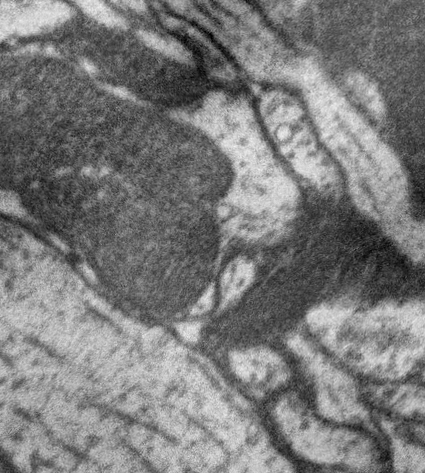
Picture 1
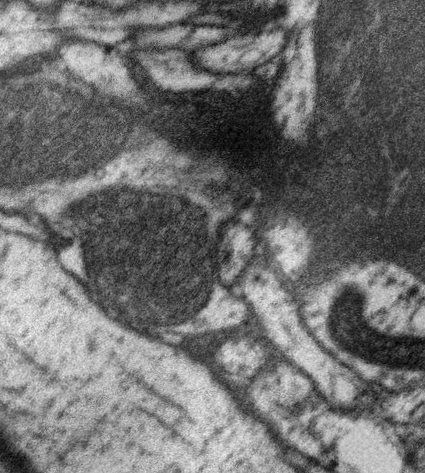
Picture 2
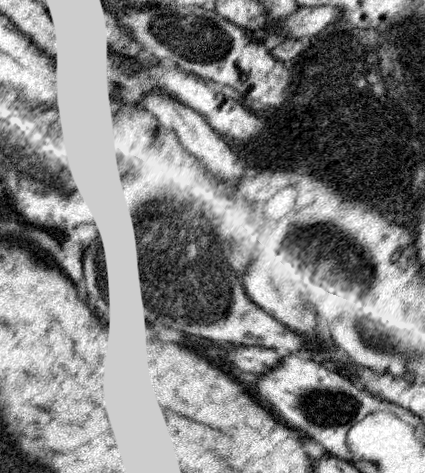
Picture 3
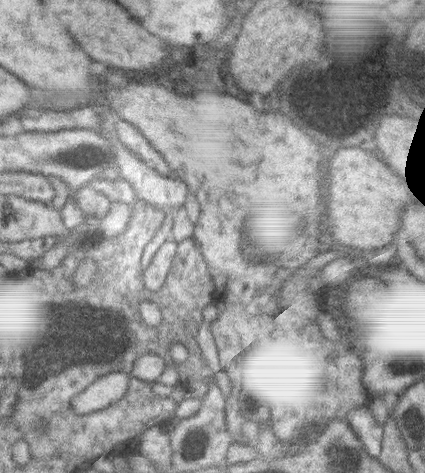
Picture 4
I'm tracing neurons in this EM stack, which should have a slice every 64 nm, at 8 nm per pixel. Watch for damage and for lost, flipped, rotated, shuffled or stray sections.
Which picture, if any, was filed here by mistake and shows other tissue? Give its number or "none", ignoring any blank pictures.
4

